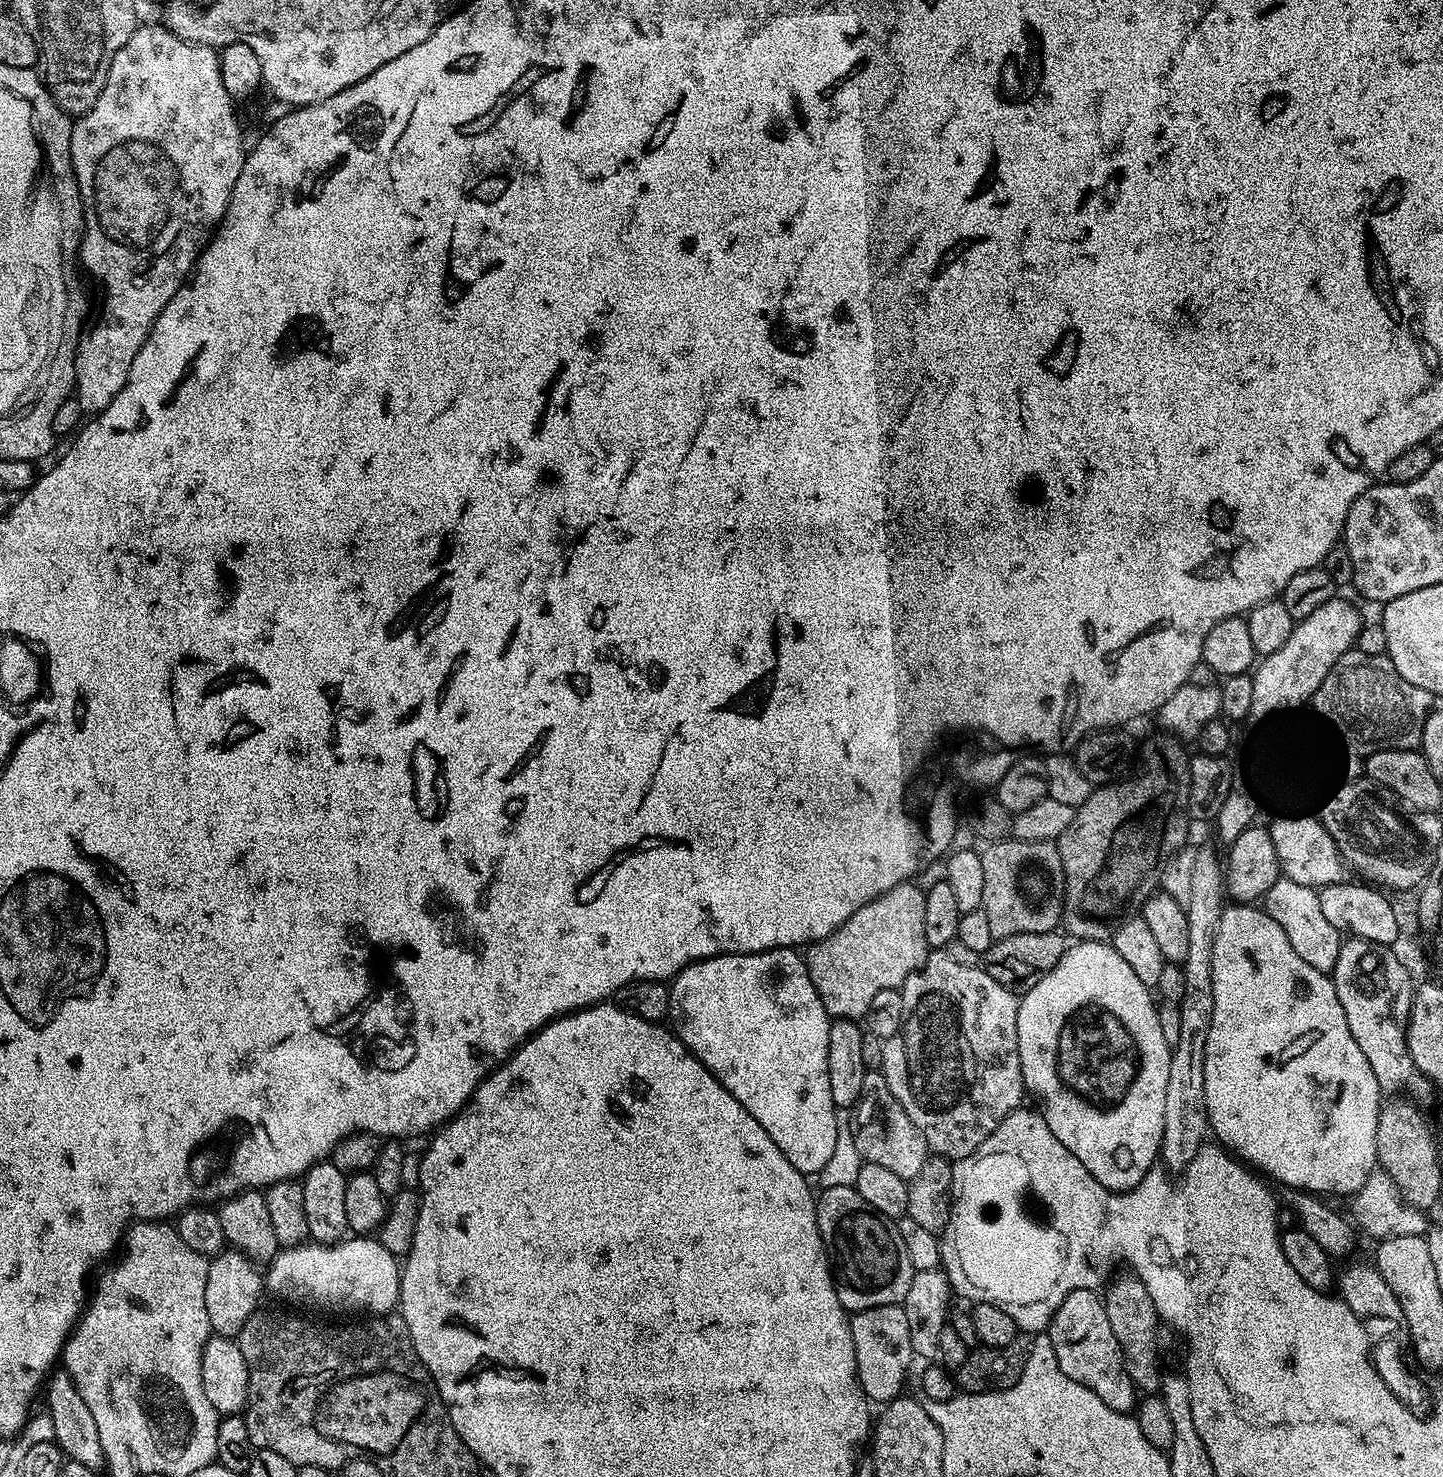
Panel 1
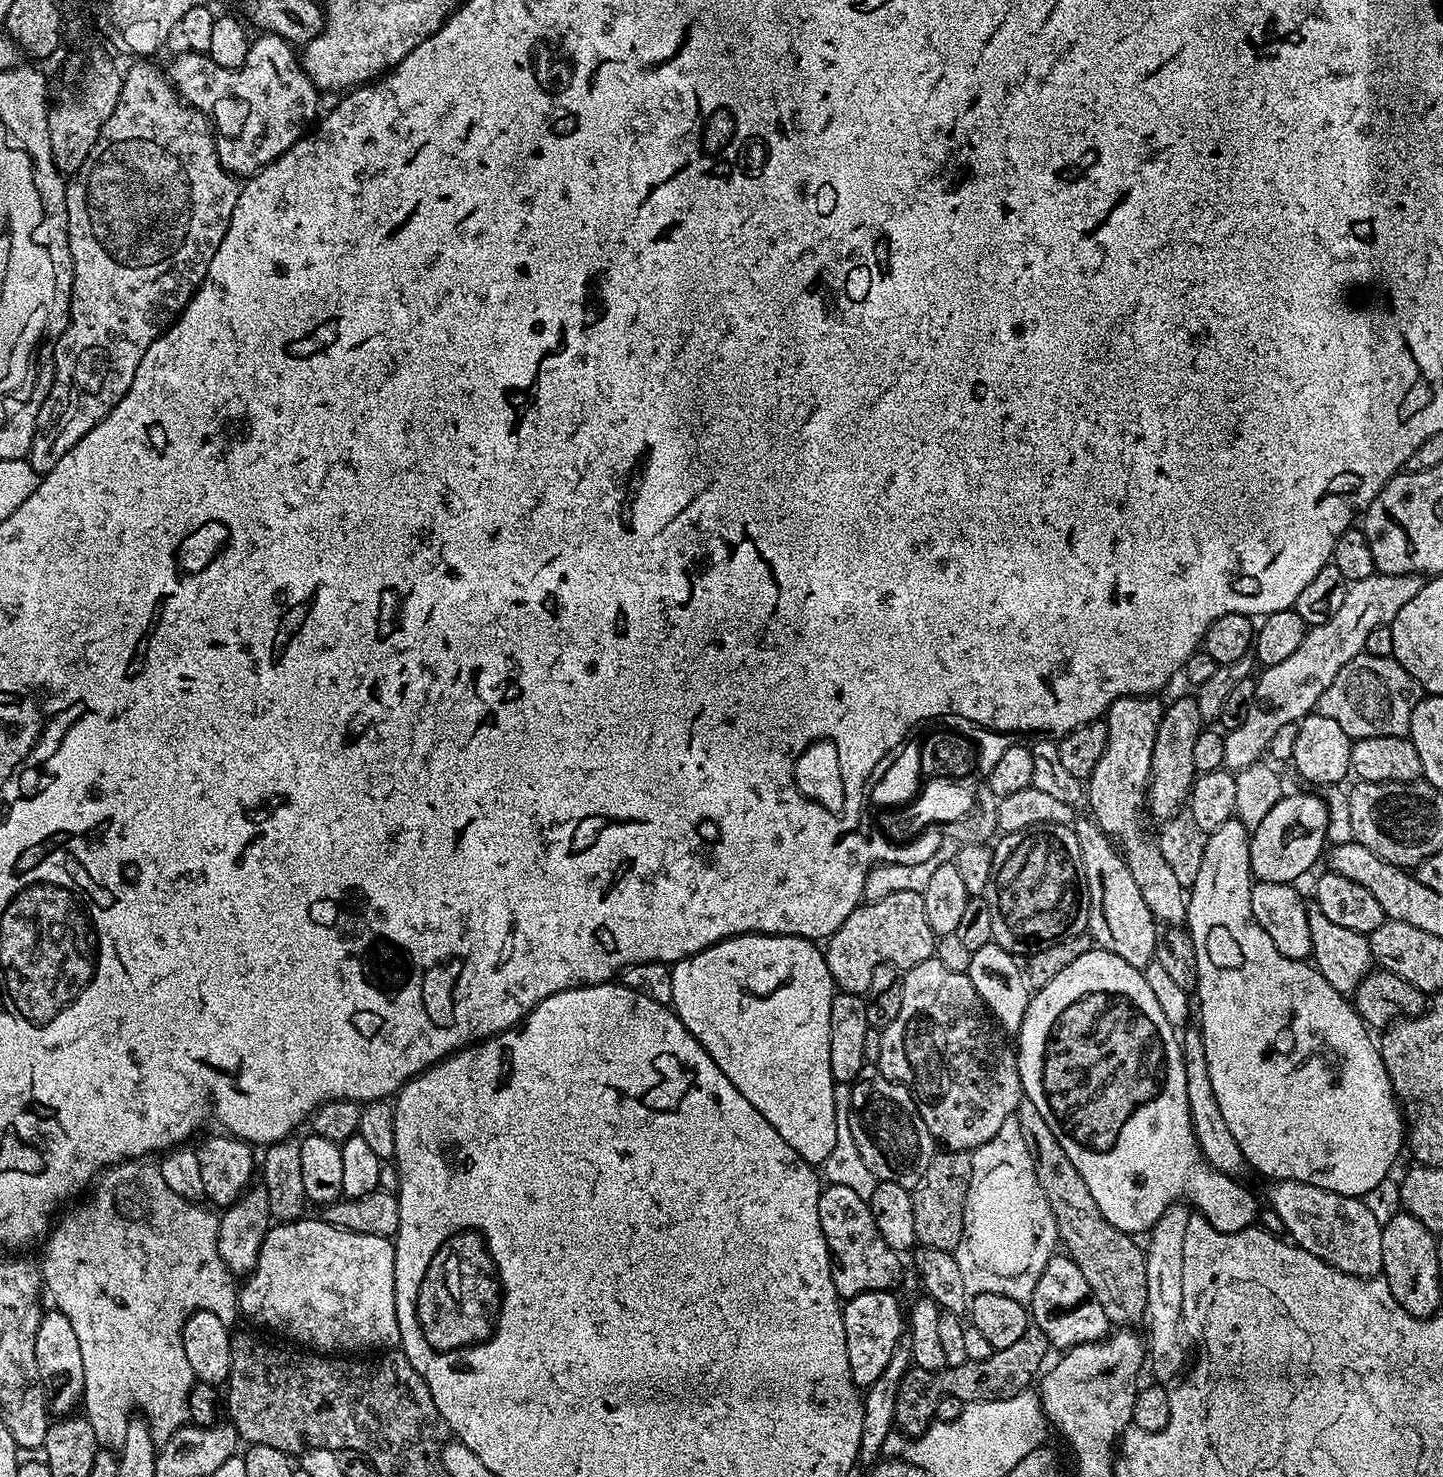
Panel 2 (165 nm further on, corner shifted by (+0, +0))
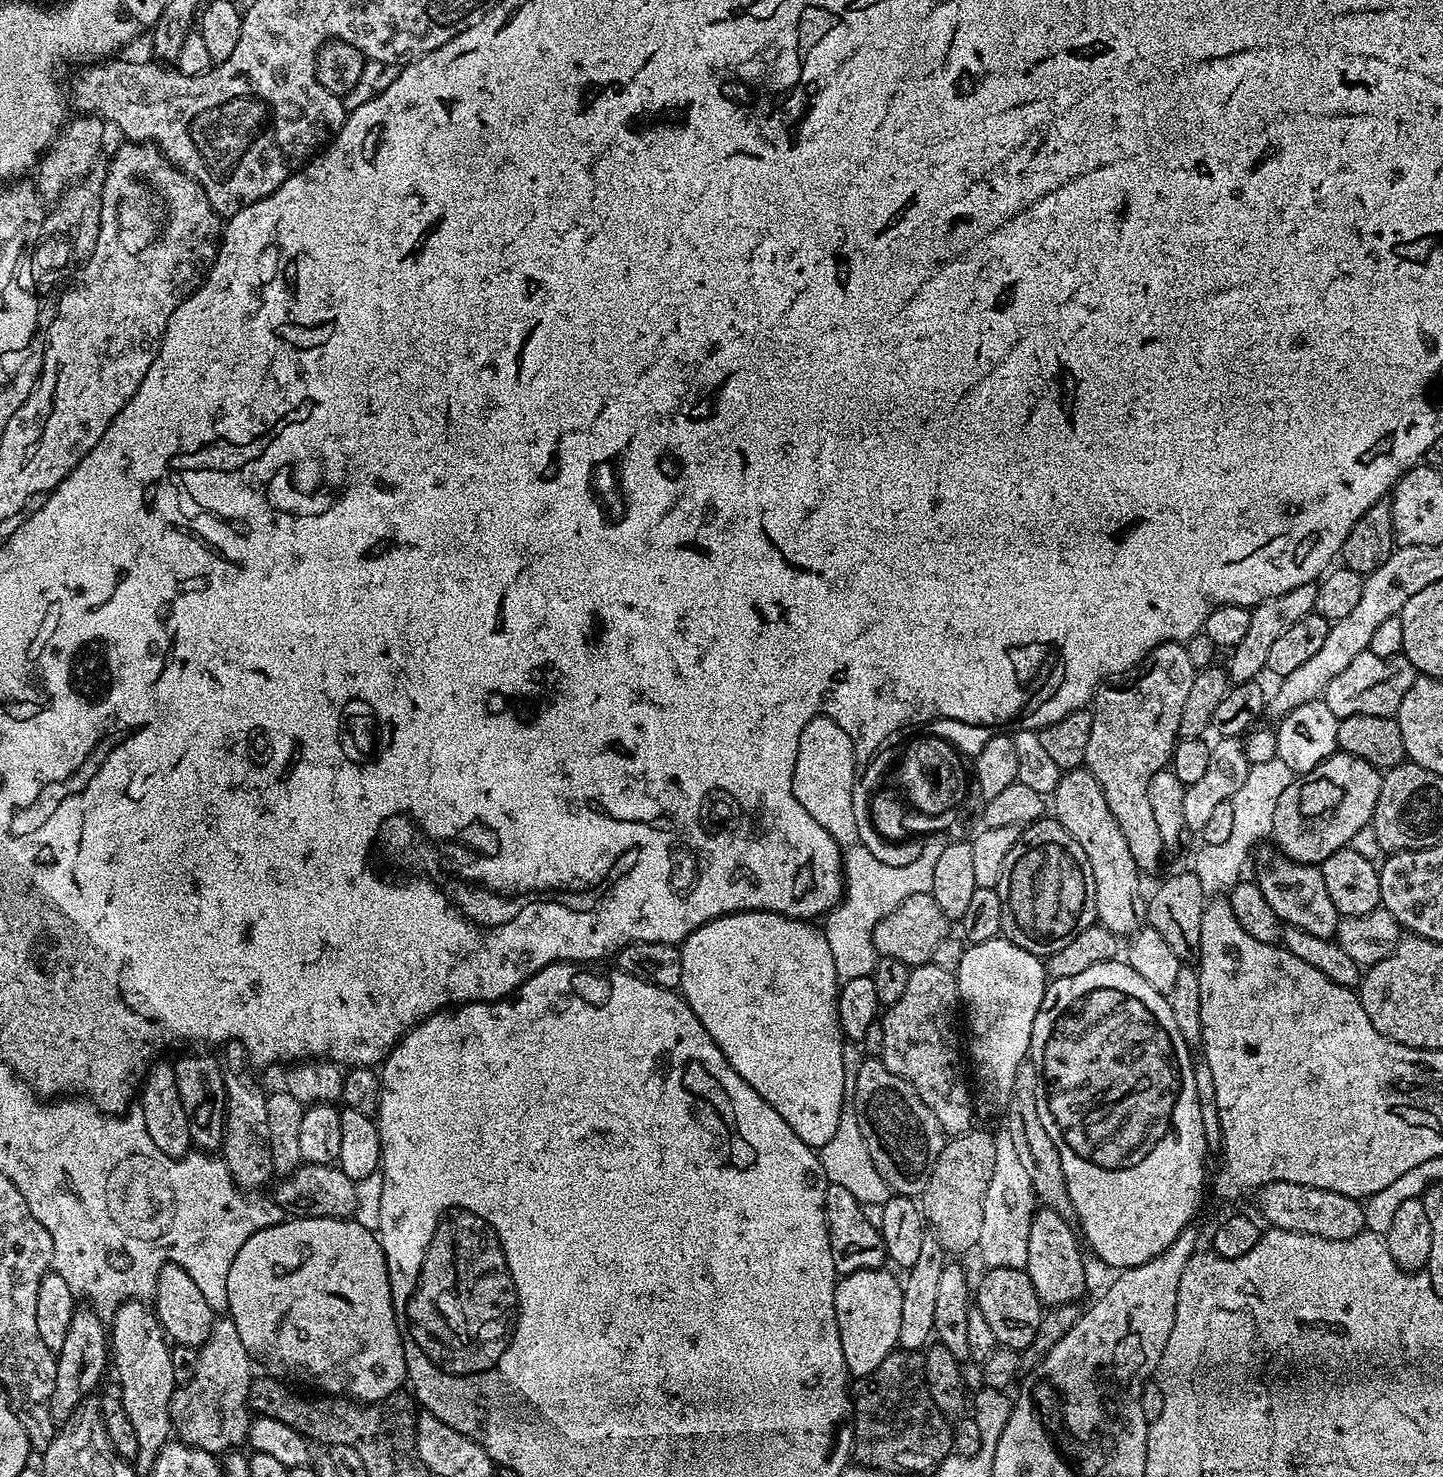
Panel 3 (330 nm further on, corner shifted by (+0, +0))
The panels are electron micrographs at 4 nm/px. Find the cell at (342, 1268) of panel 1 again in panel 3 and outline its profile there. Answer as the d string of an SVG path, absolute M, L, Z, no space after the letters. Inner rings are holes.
M288 1218L282 1224L258 1230L258 1234L246 1238L246 1246L238 1250L238 1258L234 1258L234 1263L230 1266L230 1274L226 1274L226 1298L228 1299L227 1315L234 1322L234 1326L238 1326L238 1338L242 1338L242 1346L246 1346L248 1355L253 1361L260 1363L261 1360L262 1363L268 1364L269 1373L279 1374L281 1377L289 1376L300 1384L309 1384L310 1387L317 1388L317 1390L312 1390L320 1394L366 1404L374 1404L395 1397L403 1389L400 1388L403 1384L405 1387L408 1380L406 1354L394 1314L394 1302L384 1251L377 1233L371 1228L362 1226L354 1218L306 1218L305 1220Z

